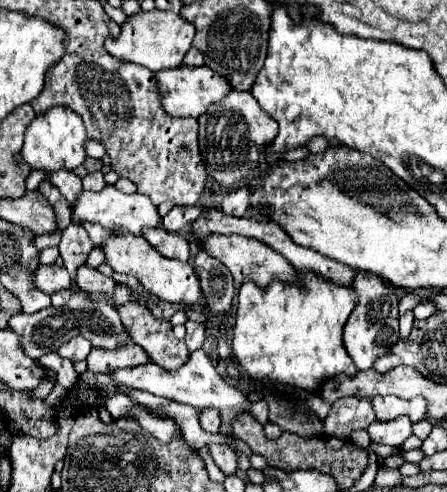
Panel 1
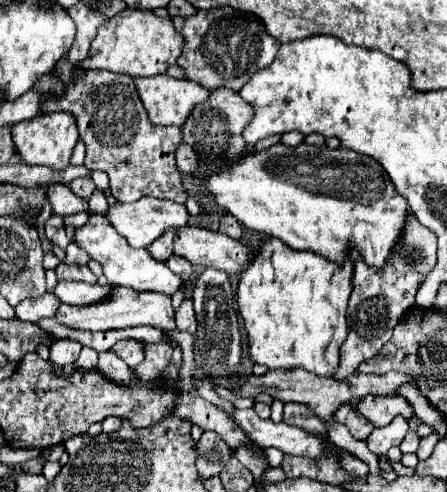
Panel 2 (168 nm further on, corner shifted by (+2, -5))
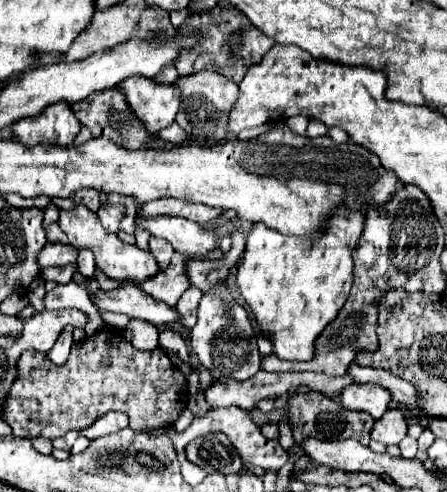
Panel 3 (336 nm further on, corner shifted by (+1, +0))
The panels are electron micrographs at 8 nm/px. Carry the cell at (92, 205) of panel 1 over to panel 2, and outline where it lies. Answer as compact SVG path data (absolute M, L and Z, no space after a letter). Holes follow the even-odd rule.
M143 197L135 203L115 203L109 205L109 209L105 211L105 217L113 223L113 227L127 237L129 245L139 249L139 247L149 247L155 239L159 239L159 235L169 229L169 227L183 227L187 225L187 209L185 205L173 203L173 201L161 201L161 199L151 199L151 197Z

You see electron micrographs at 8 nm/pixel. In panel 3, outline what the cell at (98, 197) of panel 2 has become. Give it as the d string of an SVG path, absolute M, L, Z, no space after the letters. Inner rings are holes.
M116 204L116 206L104 206L98 210L98 218L104 226L106 232L112 232L112 234L118 234L120 230L120 220L126 216L126 206L122 204Z

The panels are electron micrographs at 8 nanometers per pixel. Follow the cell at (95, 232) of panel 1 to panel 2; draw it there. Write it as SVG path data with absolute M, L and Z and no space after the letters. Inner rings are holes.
M83 211L83 213L75 213L75 215L69 215L69 217L65 217L65 229L67 229L67 237L69 239L73 239L75 237L75 229L81 229L85 223L87 223L87 219L89 219L89 213L87 211Z

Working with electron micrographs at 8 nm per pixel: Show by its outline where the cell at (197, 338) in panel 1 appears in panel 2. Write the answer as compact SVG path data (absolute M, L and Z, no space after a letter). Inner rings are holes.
M185 297L181 307L177 309L175 321L177 321L177 329L179 331L187 331L187 333L195 333L197 331L197 321L195 321L195 311L193 311L191 297Z

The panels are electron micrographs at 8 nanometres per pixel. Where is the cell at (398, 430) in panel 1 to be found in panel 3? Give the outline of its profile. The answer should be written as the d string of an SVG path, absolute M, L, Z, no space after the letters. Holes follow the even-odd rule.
M388 410L384 412L382 418L378 418L374 422L372 428L372 440L382 442L382 444L400 444L400 440L406 436L406 420L402 412L396 410Z

